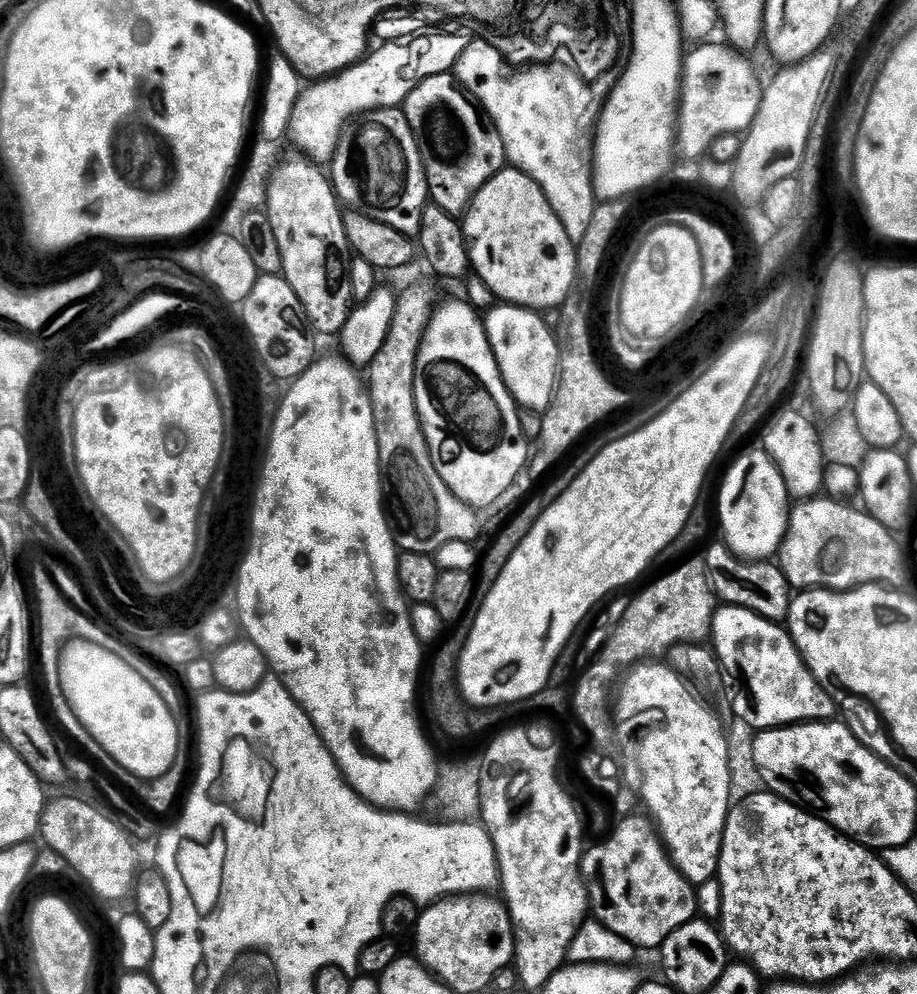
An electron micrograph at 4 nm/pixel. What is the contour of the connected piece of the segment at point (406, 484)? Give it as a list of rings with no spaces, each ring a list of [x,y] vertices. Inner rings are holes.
[[[412,284],[409,286],[408,289],[405,290],[403,293],[402,291],[397,295],[396,297],[396,313],[394,314],[394,322],[390,326],[390,330],[386,334],[386,342],[382,342],[382,350],[378,350],[378,354],[375,356],[375,358],[372,359],[371,365],[370,365],[370,371],[372,373],[367,373],[366,376],[366,384],[367,387],[370,389],[370,395],[372,398],[372,409],[374,410],[374,418],[376,419],[376,437],[378,438],[378,454],[380,455],[380,470],[383,476],[383,479],[386,481],[387,487],[390,489],[392,487],[392,492],[396,497],[393,498],[392,504],[390,500],[390,516],[391,519],[394,521],[394,527],[392,529],[392,539],[396,542],[396,547],[399,549],[400,552],[413,552],[414,554],[426,554],[427,556],[433,555],[436,551],[439,550],[442,546],[446,546],[446,542],[472,542],[475,541],[475,536],[479,534],[480,532],[480,520],[478,517],[477,509],[472,508],[470,505],[468,505],[466,502],[462,502],[459,500],[457,496],[453,494],[453,492],[448,489],[446,486],[446,482],[442,482],[442,478],[438,474],[438,470],[436,469],[436,463],[434,462],[434,458],[432,457],[432,451],[430,450],[430,446],[428,445],[428,439],[426,438],[426,434],[424,433],[424,423],[420,421],[420,414],[418,412],[418,406],[416,405],[416,363],[418,362],[418,356],[420,354],[420,347],[422,346],[422,342],[424,341],[424,336],[428,332],[428,324],[432,321],[432,315],[434,313],[434,309],[437,307],[438,299],[436,300],[436,292],[434,289],[431,288],[428,284]]]

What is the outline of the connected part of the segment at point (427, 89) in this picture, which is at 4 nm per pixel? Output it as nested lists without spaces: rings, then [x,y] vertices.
[[[452,72],[426,78],[404,99],[402,111],[418,142],[431,203],[452,216],[463,217],[476,191],[506,167],[502,134],[496,123]]]

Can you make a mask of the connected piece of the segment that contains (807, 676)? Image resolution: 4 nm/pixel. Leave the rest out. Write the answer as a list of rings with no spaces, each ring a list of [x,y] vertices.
[[[720,606],[712,620],[711,643],[716,643],[714,656],[723,671],[736,676],[740,689],[732,708],[740,720],[755,730],[783,728],[805,722],[828,722],[833,719],[836,704],[825,685],[808,669],[787,627],[768,620],[745,608]]]

